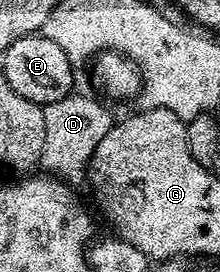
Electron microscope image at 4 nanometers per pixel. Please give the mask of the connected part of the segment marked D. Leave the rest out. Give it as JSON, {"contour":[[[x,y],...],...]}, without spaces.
{"contour":[[[68,94],[60,101],[52,101],[42,107],[44,149],[40,164],[41,170],[74,185],[78,185],[81,179],[83,182],[84,172],[89,168],[90,159],[96,153],[96,145],[104,141],[108,129],[112,129],[116,122],[115,116],[110,116],[109,109],[105,107],[107,106],[105,102],[78,94]]]}

